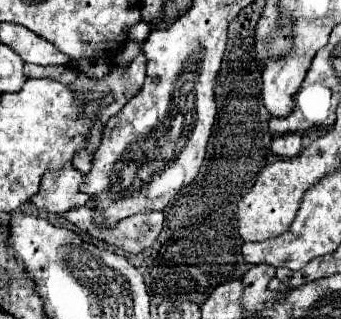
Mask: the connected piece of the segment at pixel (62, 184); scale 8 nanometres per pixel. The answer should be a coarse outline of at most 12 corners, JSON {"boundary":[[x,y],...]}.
{"boundary":[[73,165],[47,171],[35,199],[37,207],[67,213],[93,207],[81,193],[83,173]]}

